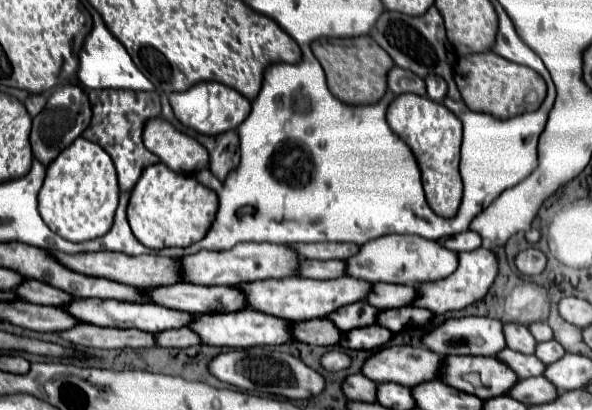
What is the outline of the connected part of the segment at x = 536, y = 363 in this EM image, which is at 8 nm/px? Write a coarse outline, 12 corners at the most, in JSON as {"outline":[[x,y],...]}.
{"outline":[[501,349],[495,359],[515,371],[519,379],[537,377],[545,363],[535,355]]}

